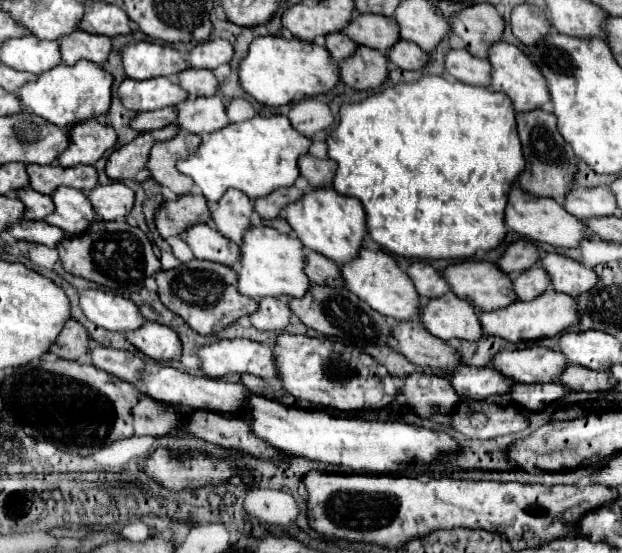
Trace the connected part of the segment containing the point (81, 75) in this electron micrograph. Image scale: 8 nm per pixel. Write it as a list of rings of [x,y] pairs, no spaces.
[[[80,60],[74,66],[60,64],[50,72],[40,74],[38,80],[32,84],[26,84],[18,92],[18,96],[24,108],[28,108],[30,112],[38,114],[40,118],[52,124],[58,124],[60,128],[70,128],[74,124],[80,124],[84,120],[94,120],[108,112],[112,102],[112,82],[114,82],[114,76],[110,72],[102,70],[100,66],[88,60]]]

